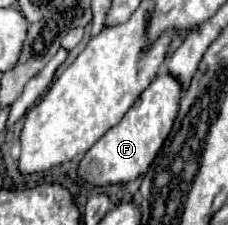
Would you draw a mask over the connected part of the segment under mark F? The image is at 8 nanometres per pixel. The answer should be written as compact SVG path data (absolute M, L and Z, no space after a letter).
M164 73L158 75L136 99L136 103L130 107L130 111L122 117L122 121L90 151L86 151L84 159L80 161L78 175L84 177L92 185L112 185L112 183L126 183L136 179L138 175L144 175L154 161L154 155L158 155L162 143L166 141L166 135L170 133L170 127L174 125L174 119L178 115L178 99L182 97L182 83L174 79L174 75Z

